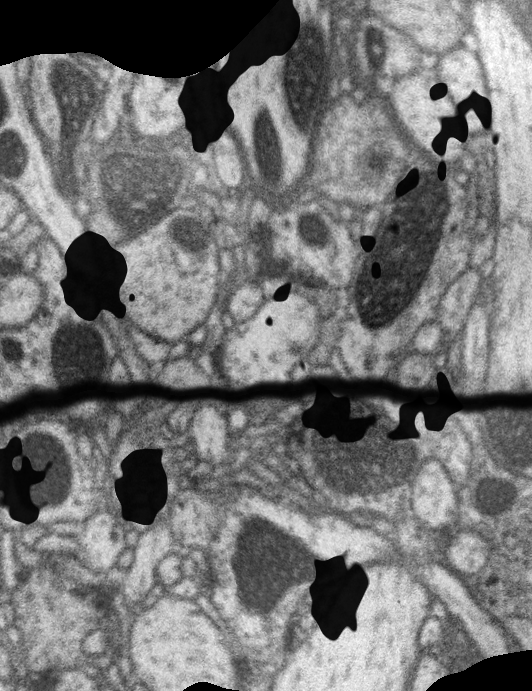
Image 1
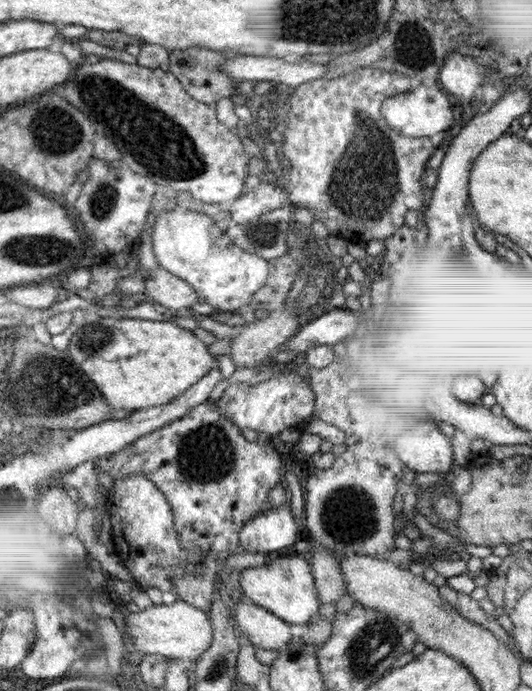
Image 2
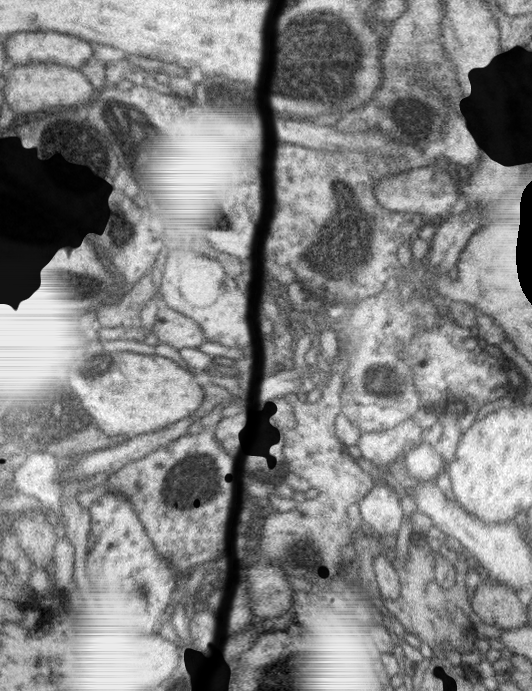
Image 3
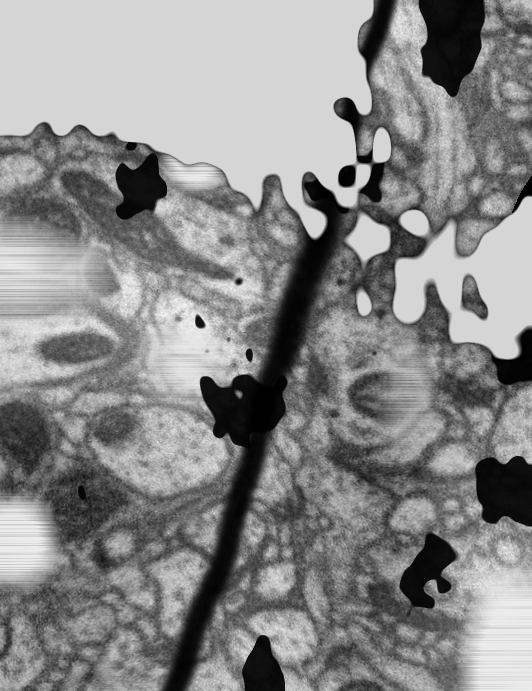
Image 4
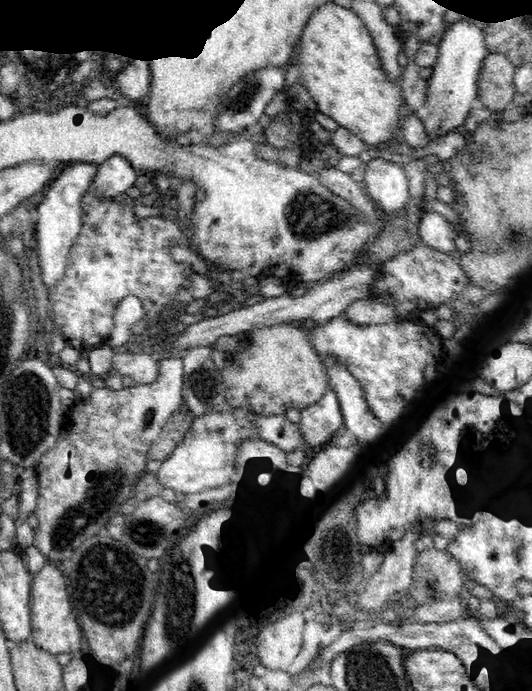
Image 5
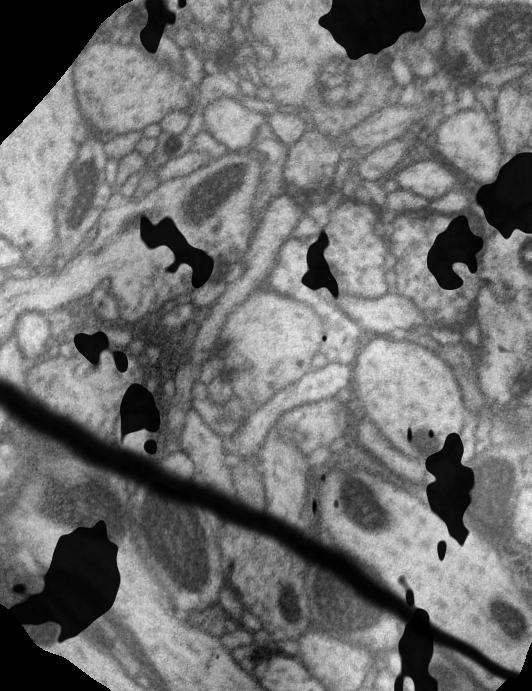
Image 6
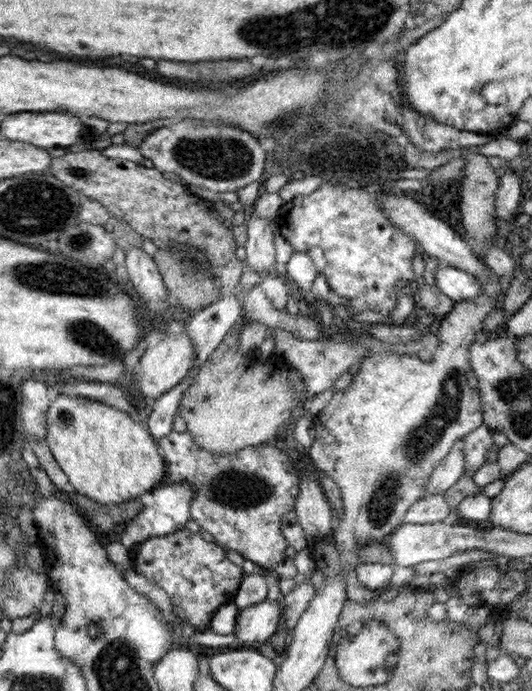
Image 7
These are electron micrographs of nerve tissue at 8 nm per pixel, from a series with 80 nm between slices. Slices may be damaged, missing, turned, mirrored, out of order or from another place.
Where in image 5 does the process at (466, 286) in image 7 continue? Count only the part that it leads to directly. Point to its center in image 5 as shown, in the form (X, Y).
(114, 176)

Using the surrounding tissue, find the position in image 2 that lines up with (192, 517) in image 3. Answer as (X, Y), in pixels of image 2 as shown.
(214, 487)

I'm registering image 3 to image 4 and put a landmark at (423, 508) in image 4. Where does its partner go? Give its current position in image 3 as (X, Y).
(391, 503)

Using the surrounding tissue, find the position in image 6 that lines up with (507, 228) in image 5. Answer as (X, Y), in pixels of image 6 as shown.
(326, 78)

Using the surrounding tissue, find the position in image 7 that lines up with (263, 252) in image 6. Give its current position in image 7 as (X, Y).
(300, 469)

